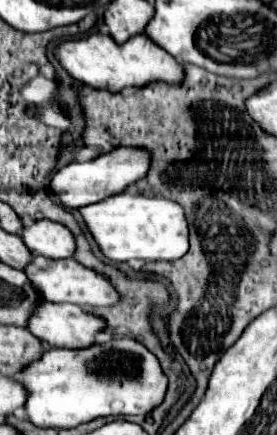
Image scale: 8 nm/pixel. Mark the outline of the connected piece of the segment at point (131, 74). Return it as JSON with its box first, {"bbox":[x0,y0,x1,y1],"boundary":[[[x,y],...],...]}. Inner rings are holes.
{"bbox":[54,33,182,93],"boundary":[[[90,33],[58,43],[54,55],[58,63],[68,71],[68,75],[76,81],[114,93],[126,87],[142,87],[154,81],[178,83],[182,79],[182,65],[146,35],[134,35],[126,43],[116,43],[110,35]]]}

